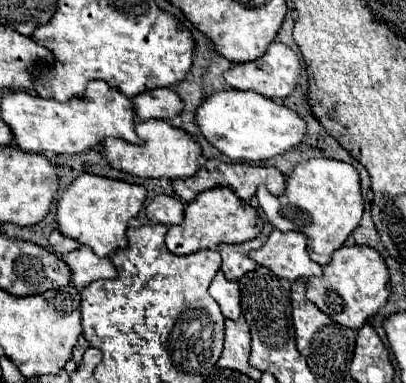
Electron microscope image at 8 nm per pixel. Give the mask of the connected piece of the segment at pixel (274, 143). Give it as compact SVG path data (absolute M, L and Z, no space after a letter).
M222 90L206 96L196 110L194 124L202 136L228 158L248 162L270 160L278 154L284 154L300 144L306 134L306 124L294 110L256 92L242 90Z

